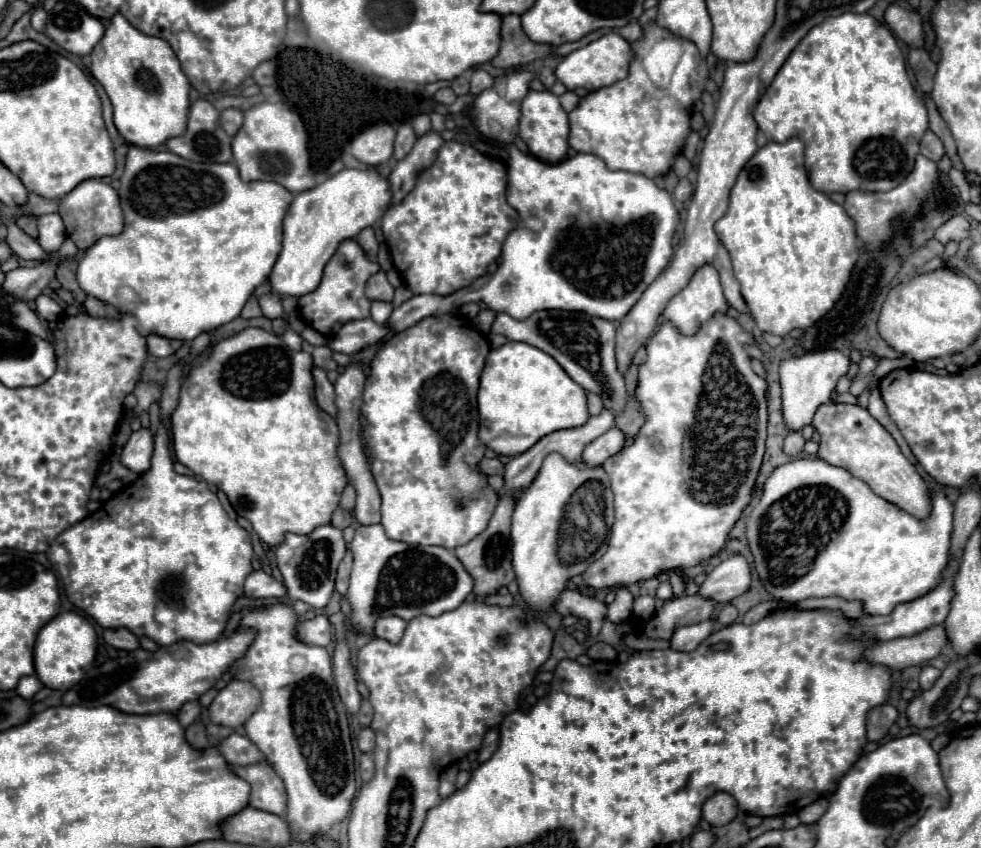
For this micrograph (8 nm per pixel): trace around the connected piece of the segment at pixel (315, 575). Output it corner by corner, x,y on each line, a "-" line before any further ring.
333,524
315,528
311,534
287,534
285,542
275,548
277,566
281,570
283,582
289,588
293,600
303,600
313,608
325,608
335,590
335,572
345,556
343,532

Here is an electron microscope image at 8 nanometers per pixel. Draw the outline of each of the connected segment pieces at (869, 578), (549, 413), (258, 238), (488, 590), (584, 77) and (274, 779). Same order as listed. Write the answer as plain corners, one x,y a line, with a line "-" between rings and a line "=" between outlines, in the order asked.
797,458
781,464
765,480
759,504
745,520
745,536
753,554
755,572
775,600
797,604
805,598
839,596
861,602
865,614
891,614
897,604
915,600
935,588
947,566
953,506
943,494
931,494
931,500
933,512
921,522
879,498
861,478
821,458
=
507,342
501,348
489,352
479,386
479,440
491,448
497,456
519,456
527,452
539,438
565,428
583,426
589,418
587,394
573,382
565,370
545,352
525,342
=
129,146
127,152
127,162
125,162
125,172
121,176
121,186
119,186
119,198
121,198
121,208
125,212
125,230
119,236
105,236
97,244
93,244
87,252
85,258
79,262
77,268
77,280
79,286
85,290
85,294
95,296
107,304
119,304
117,302
117,290
123,286
129,286
137,292
139,302
133,308
133,316
139,322
139,332
143,336
147,334
159,334
163,338
177,338
177,340
195,340
203,332
211,332
231,320
235,320
245,302
251,298
251,294
269,278
271,268
277,260
277,254
281,250
281,234
283,234
283,218
285,212
293,200
293,194
279,186
277,182
243,182
239,178
237,166
233,162
227,164
213,164
213,162
191,162
185,158
179,158
177,154
171,154
167,150
147,150
147,148
137,148
=
507,496
499,498
499,504
497,504
497,508
493,512
493,518
489,520
489,526
479,536
475,536
471,542
467,542
463,546
457,546
453,550
455,556
463,562
465,570
471,574
471,578
475,582
473,594
479,596
479,598
497,594
499,588
507,586
515,578
513,568
511,568
511,540
509,540
513,508
515,508
513,498
507,498
=
609,32
609,34
589,42
587,46
579,48
579,50
573,50
569,56
565,56
559,62
559,66
555,70
555,76
569,90
585,88
587,92
593,92
593,90
599,90
599,88
605,88
605,86
611,86
611,84
623,80
627,76
631,58
633,58
633,52
629,48
629,42
615,32
=
255,762
249,766
237,766
229,764
229,770
249,782
251,796
249,806
271,812
277,816
285,816
287,812
287,794
283,780
277,776
277,772
267,762

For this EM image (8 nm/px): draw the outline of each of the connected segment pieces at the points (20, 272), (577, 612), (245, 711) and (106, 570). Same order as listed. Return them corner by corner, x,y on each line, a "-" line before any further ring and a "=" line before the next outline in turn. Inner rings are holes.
43,262
37,268
17,268
7,272
7,278
3,282
3,290
7,290
7,294
29,302
35,300
49,284
49,280
55,276
55,262
-
37,282
39,282
39,292
37,292
=
563,590
555,608
561,616
585,618
589,622
591,638
595,638
599,634
599,630
607,618
607,604
597,600
595,596
581,594
579,590
=
229,682
211,702
209,720
221,726
243,726
259,706
259,690
249,682
=
159,426
157,438
155,438
155,452
153,452
153,458
151,458
151,468
147,472
143,472
133,484
121,488
97,512
89,514
83,522
71,526
63,534
59,534
53,540
51,548
47,550
47,558
49,558
51,566
59,572
69,602
73,602
85,614
89,614
101,628
127,628
139,638
147,636
147,638
155,640
159,646
171,646
179,640
189,640
189,642
195,642
195,644
215,642
217,636
225,630
225,624
229,620
229,610
231,610
233,602
243,594
243,580
247,578
249,572
253,572
253,564
251,564
253,562
253,546
251,546
247,530
241,528
237,524
237,520
227,516
227,512
223,510
223,506
221,506
219,498
215,496
215,492
209,490
207,482
203,482
195,476
181,476
173,470
173,462
171,462
169,450
167,450
167,430
163,426

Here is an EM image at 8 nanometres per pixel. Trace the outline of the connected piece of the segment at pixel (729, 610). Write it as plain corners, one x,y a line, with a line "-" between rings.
725,604
723,608
721,608
721,612
719,612
719,624
721,626
729,626
729,624
733,624
737,620
737,608
733,606
733,604

